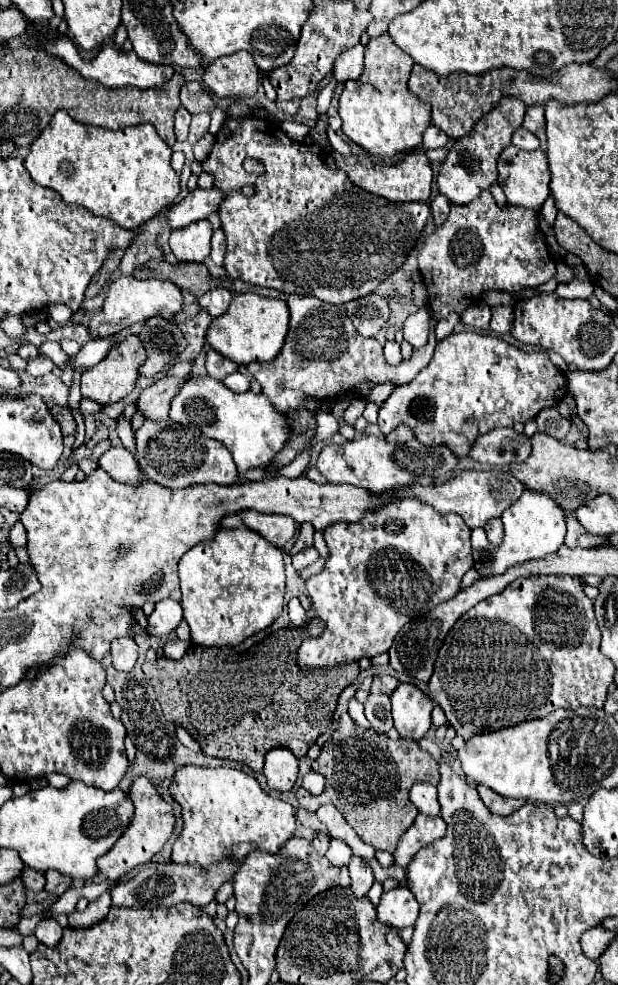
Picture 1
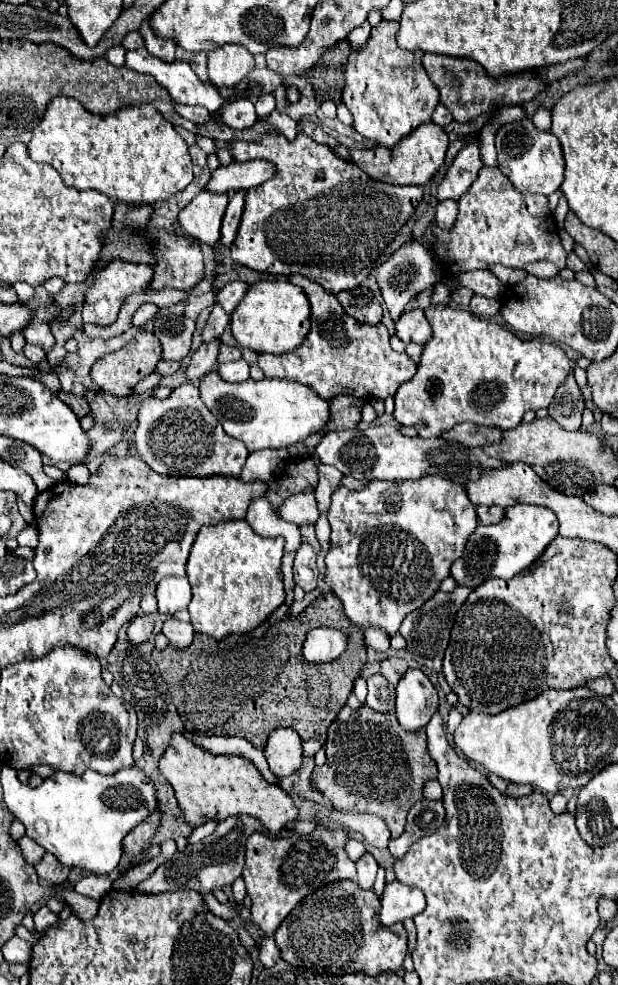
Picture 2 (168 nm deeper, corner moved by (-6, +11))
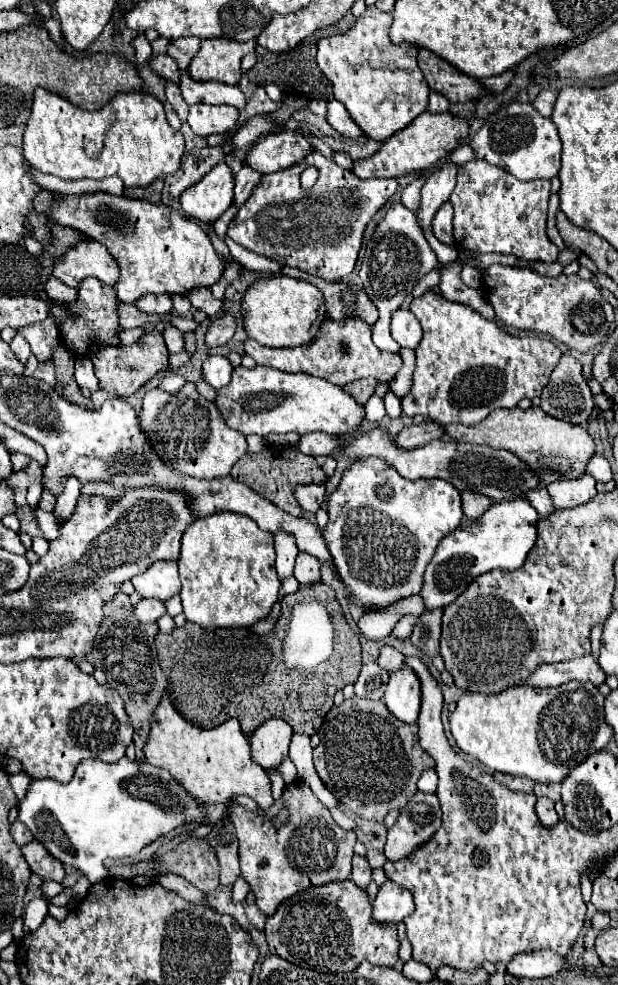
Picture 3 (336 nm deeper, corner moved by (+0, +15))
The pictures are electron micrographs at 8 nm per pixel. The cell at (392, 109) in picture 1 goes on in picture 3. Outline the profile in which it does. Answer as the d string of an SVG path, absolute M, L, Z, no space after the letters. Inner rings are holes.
M368 6L346 34L318 42L318 66L330 78L334 98L346 106L354 122L372 140L388 140L428 108L430 88L416 62L418 48L412 44L392 44L388 38L390 24L390 12Z

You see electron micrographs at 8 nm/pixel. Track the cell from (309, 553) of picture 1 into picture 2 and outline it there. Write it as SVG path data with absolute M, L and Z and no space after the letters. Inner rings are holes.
M304 542L300 544L294 560L294 582L304 588L304 592L312 592L316 588L318 568L316 568L316 552L314 548Z

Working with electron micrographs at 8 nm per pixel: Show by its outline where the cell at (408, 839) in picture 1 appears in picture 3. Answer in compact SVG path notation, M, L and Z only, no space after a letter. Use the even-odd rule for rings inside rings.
M416 792L412 800L402 808L396 824L388 828L384 854L396 862L408 858L418 846L430 840L442 824L442 812L436 794Z

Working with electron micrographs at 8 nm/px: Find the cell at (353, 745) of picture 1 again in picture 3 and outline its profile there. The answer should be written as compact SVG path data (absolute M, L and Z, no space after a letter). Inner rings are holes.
M358 696L344 700L324 716L324 724L318 730L318 736L320 744L314 750L314 766L320 780L350 812L374 822L382 822L392 808L404 808L416 792L416 782L422 770L434 768L434 758L418 744L418 726L396 720L384 702L370 702Z

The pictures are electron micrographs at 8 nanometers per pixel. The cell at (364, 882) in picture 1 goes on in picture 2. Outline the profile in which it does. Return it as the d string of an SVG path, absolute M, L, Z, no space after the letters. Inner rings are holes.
M366 852L366 854L356 862L356 868L358 868L358 878L356 878L356 882L360 884L360 888L370 890L372 884L374 884L374 878L376 878L376 870L378 870L376 858L374 858L370 852Z

